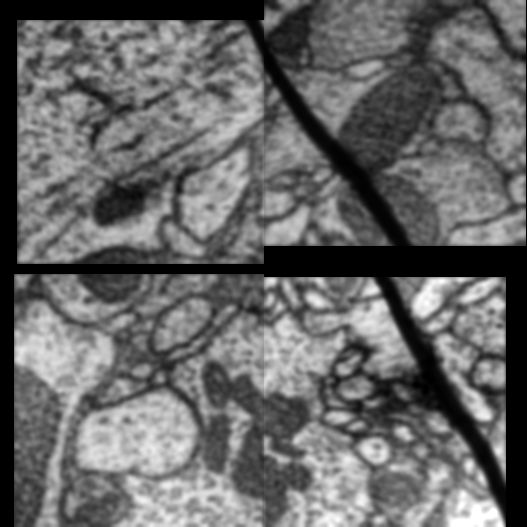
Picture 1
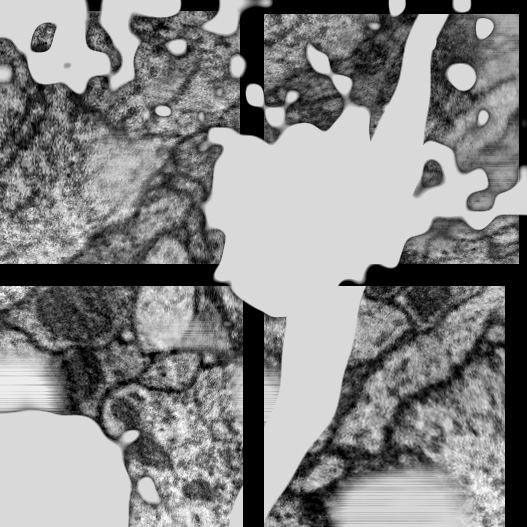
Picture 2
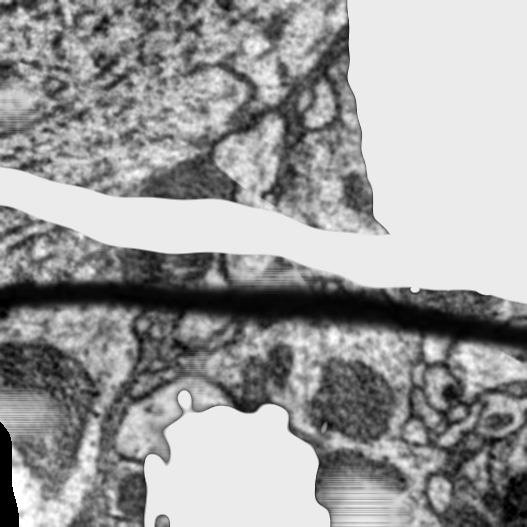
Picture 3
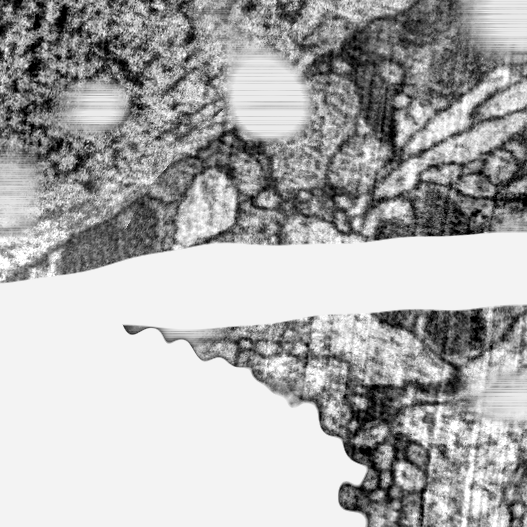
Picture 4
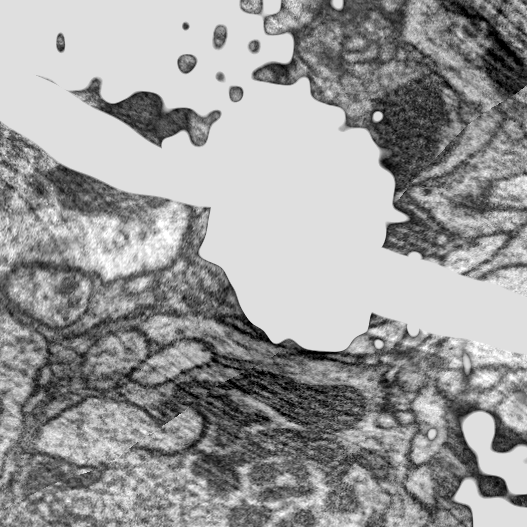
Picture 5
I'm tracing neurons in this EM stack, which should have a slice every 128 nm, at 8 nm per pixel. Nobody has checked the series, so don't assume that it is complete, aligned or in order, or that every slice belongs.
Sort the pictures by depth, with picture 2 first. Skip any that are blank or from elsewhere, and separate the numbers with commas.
2, 4, 1, 3, 5

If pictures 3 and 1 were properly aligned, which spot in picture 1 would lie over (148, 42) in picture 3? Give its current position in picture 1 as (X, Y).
(120, 63)

